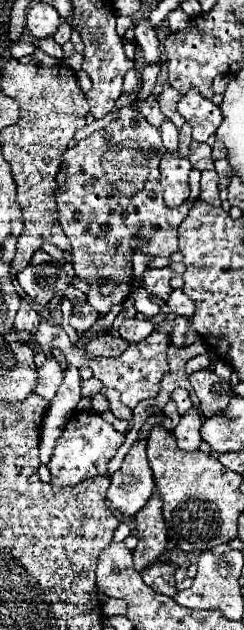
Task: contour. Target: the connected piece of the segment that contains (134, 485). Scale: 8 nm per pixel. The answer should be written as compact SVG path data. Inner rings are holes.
M138 438L130 446L122 462L122 468L112 474L108 500L120 514L134 516L138 510L144 508L152 492L154 492L154 478L146 460L144 440Z

